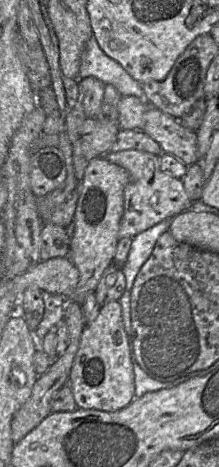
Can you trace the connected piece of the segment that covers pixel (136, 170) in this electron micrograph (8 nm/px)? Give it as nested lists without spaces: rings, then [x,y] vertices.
[[[123,150],[108,152],[104,157],[124,168],[130,177],[124,189],[124,211],[118,231],[119,239],[134,238],[161,221],[172,219],[190,208],[192,201],[182,180],[161,169],[159,156],[139,150]]]

